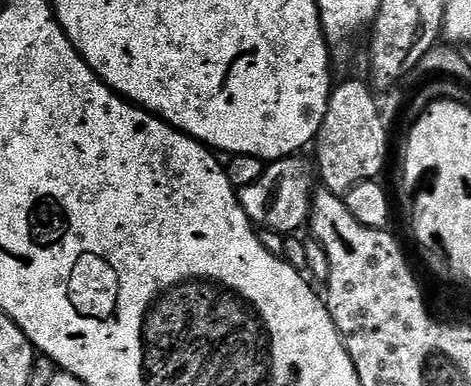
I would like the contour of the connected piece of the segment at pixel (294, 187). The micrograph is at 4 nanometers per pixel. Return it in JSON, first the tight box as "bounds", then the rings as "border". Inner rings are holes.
{"bounds":[239,157,314,237],"border":[[[289,157],[269,162],[262,177],[254,185],[239,188],[240,204],[246,217],[257,228],[276,231],[285,237],[291,236],[300,226],[309,222],[312,213],[314,186],[314,167],[304,157]]]}

